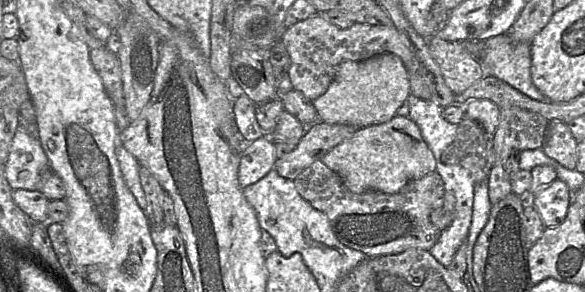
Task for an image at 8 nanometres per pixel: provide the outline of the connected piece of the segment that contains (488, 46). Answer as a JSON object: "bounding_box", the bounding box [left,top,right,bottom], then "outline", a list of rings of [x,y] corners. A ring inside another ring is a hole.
{"bounding_box":[479,34,550,102],"outline":[[[509,34],[494,36],[483,41],[483,55],[479,61],[486,75],[500,79],[531,99],[550,102],[532,81],[529,43],[514,43]]]}

